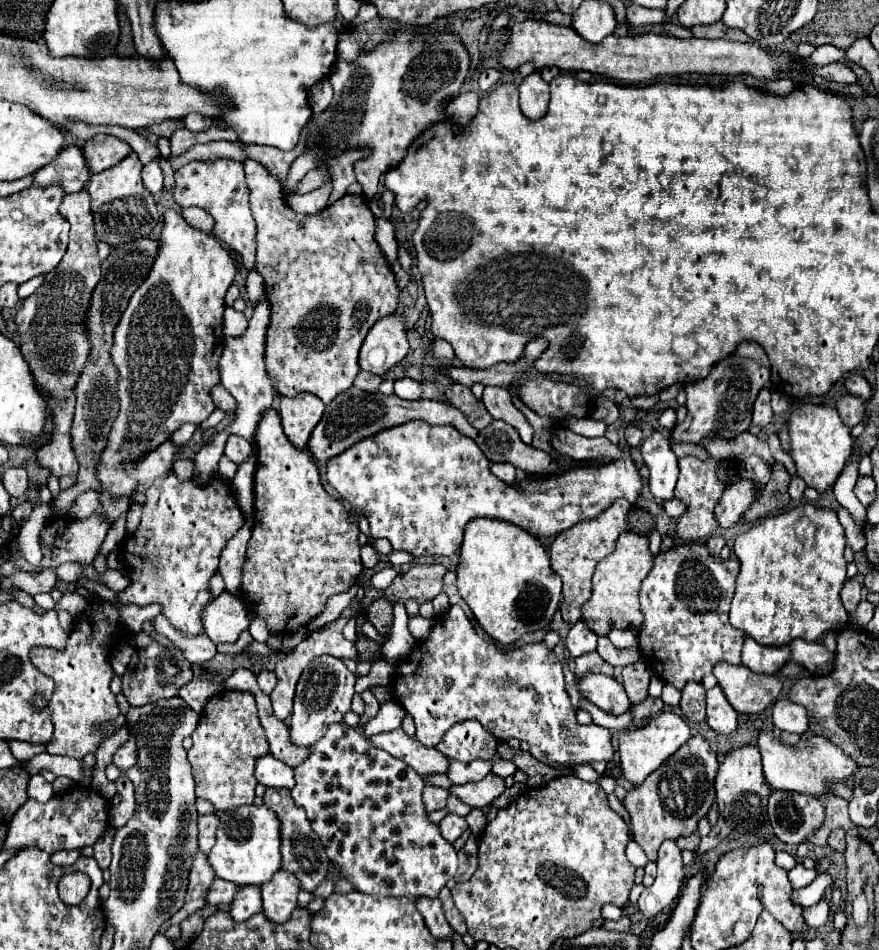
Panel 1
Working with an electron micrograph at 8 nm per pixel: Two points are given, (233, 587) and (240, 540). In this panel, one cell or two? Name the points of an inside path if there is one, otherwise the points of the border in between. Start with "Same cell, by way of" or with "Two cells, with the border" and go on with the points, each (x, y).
Same cell, by way of (232, 556)

